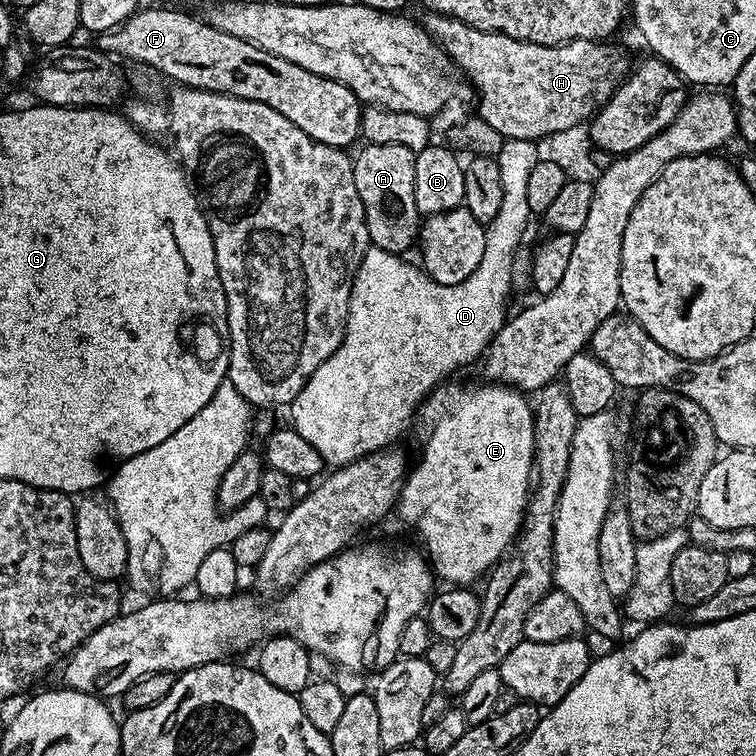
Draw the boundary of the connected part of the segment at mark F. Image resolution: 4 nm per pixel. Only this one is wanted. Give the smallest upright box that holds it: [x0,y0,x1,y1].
[95,7,362,150]

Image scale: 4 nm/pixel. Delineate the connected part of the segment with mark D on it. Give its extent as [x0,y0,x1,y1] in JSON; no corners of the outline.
[291,140,542,465]

